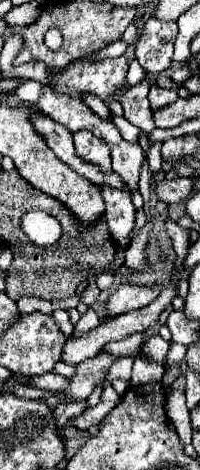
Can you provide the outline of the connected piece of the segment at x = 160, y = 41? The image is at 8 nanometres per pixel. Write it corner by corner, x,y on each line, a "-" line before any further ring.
150,19
144,23
140,37
134,43
134,59
150,75
158,75
172,63
174,39
178,35
178,25
174,21
164,23
160,19

